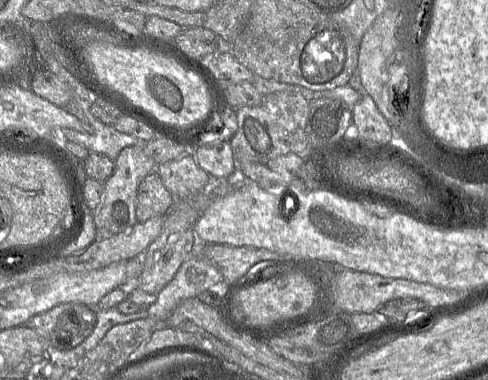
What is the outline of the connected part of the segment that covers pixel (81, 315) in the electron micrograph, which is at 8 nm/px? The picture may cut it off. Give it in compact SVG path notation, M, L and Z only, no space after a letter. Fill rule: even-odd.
M73 304L59 317L50 335L51 344L59 350L72 349L90 336L95 323L95 307ZM92 312L94 312L94 315Z

